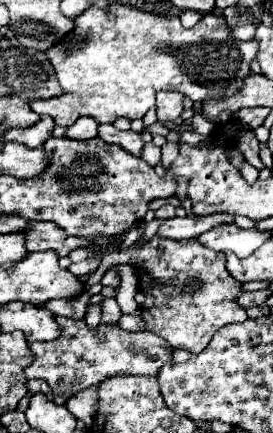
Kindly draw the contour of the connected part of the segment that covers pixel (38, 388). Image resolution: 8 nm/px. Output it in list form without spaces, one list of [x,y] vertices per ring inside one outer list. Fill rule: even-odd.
[[[29,379],[29,391],[31,393],[43,393],[43,395],[47,395],[49,399],[53,399],[53,393],[51,393],[51,387],[43,381],[43,379]]]

